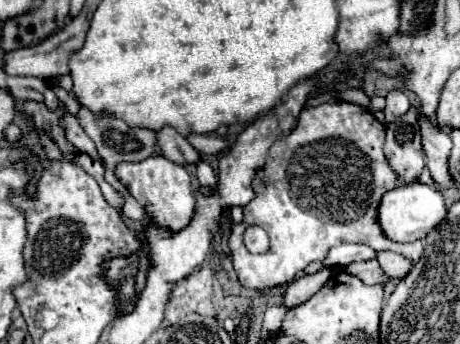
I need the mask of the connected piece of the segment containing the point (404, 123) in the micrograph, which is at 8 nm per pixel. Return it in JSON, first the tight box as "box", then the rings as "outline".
{"box":[383,110,425,184],"outline":[[[409,110],[407,114],[399,116],[399,120],[387,126],[387,140],[383,152],[401,184],[415,182],[425,168],[417,124],[419,114],[419,110]]]}

